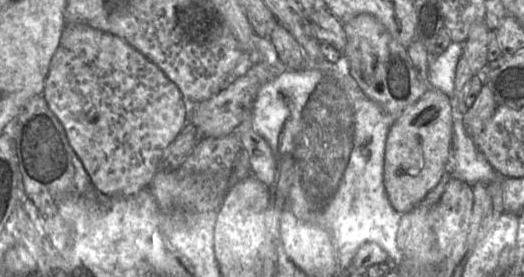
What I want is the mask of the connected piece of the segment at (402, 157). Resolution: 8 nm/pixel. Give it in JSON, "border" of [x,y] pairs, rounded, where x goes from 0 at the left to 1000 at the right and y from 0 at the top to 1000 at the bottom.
{"border":[[[821,318],[792,375],[775,390],[740,480],[733,570],[733,671],[750,751],[761,769],[788,758],[842,653],[863,538],[868,372],[847,332]]]}

